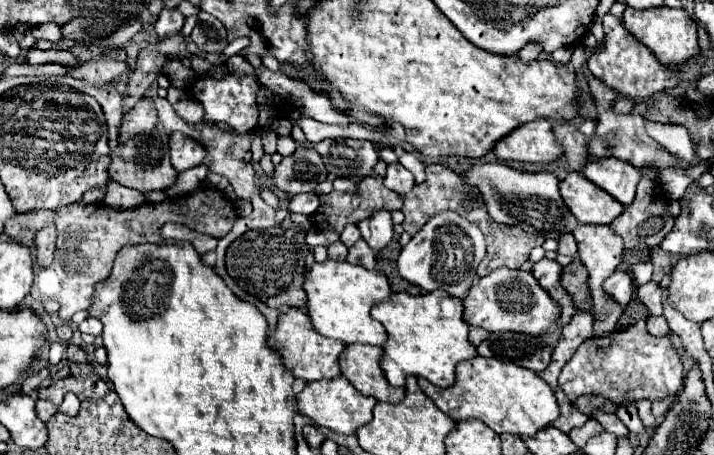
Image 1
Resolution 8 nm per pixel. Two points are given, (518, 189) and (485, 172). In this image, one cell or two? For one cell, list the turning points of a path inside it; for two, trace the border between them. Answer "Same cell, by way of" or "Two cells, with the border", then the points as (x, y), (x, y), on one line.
Same cell, by way of (502, 185)

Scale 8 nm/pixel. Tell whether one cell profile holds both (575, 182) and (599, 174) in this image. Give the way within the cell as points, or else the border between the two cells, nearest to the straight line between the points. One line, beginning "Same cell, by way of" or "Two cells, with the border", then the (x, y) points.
Two cells, with the border (582, 173), (589, 181), (592, 181), (603, 191), (606, 191), (612, 198), (616, 199), (616, 202), (619, 202), (626, 208)

